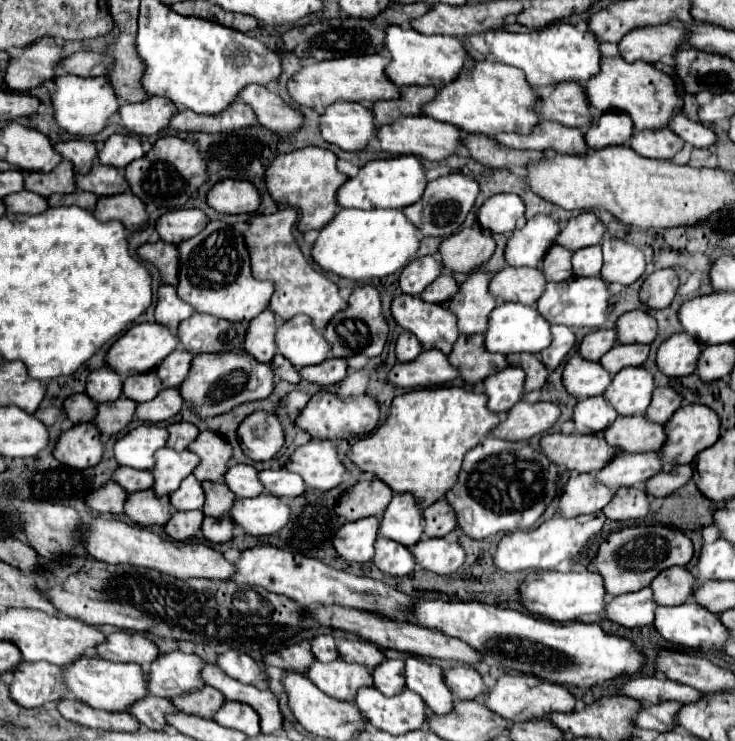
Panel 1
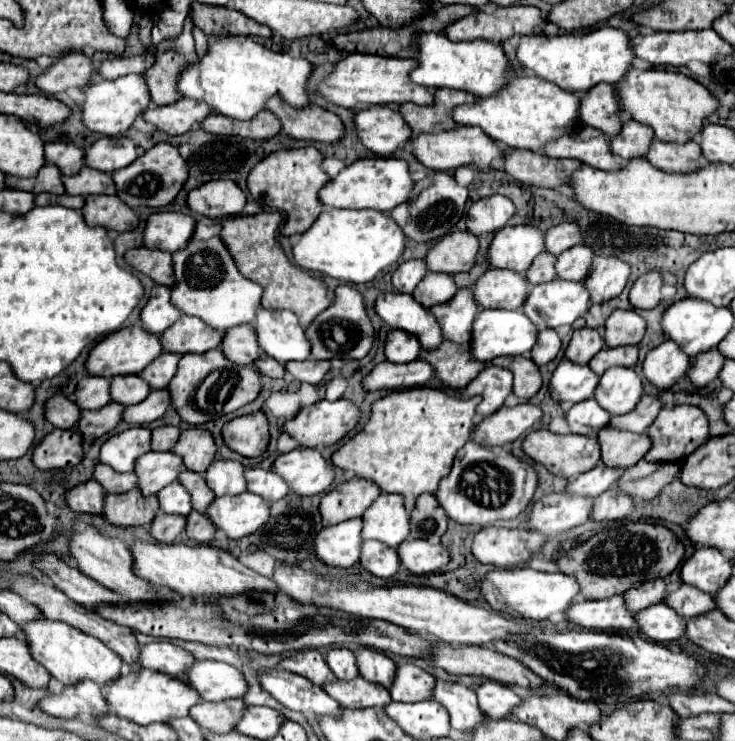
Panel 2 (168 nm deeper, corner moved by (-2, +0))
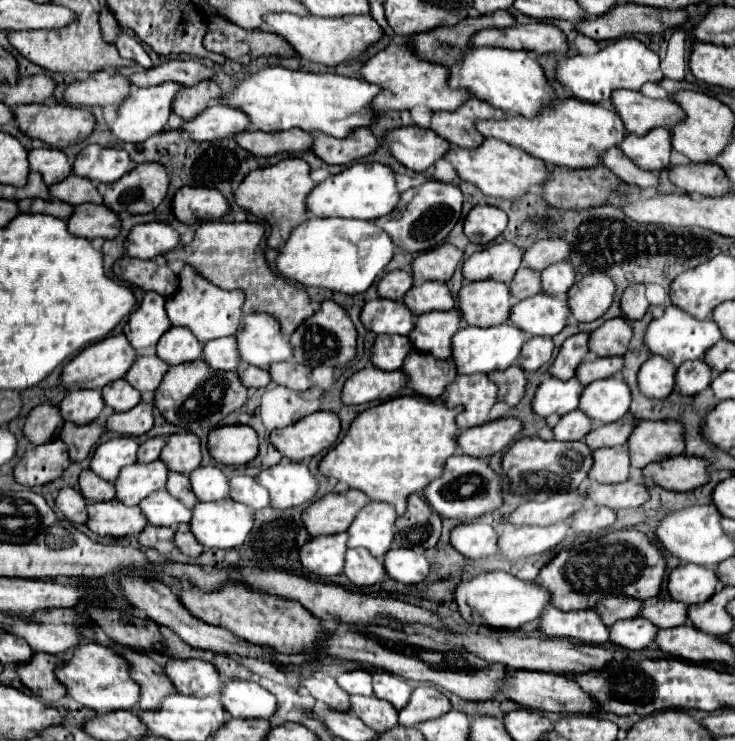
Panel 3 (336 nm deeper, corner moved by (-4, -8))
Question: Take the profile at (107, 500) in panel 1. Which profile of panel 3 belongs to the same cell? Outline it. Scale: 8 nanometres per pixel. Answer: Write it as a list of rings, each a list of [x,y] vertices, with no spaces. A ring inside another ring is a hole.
[[[62,488],[56,496],[56,508],[74,524],[84,524],[88,520],[86,500],[74,488]]]

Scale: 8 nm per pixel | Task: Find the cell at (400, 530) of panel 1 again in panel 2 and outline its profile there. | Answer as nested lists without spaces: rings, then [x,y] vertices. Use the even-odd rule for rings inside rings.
[[[382,494],[362,516],[364,520],[364,540],[378,540],[390,548],[400,546],[410,536],[410,514],[404,508],[402,494]]]

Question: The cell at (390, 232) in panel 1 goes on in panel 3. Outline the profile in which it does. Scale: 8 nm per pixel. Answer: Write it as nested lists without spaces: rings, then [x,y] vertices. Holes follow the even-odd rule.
[[[310,216],[306,224],[300,224],[290,234],[290,240],[282,246],[276,256],[276,268],[284,278],[296,280],[302,286],[316,286],[326,288],[342,294],[360,294],[368,290],[368,286],[378,278],[378,274],[386,268],[386,264],[394,256],[394,244],[386,232],[374,226],[368,220],[350,220],[350,218],[316,218]]]

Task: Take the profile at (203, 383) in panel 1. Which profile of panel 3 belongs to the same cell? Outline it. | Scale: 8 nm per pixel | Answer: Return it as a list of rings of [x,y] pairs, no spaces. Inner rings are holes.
[[[194,360],[170,366],[166,380],[162,380],[158,392],[154,392],[154,406],[170,424],[194,432],[198,428],[216,428],[218,422],[230,412],[238,410],[246,398],[248,388],[240,382],[236,372],[218,372],[212,370],[204,360]]]

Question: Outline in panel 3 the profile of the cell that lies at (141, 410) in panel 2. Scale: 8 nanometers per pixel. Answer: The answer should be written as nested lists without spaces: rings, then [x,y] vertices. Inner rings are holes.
[[[140,402],[138,406],[130,408],[130,412],[114,412],[112,416],[108,416],[104,428],[128,436],[146,434],[154,424],[152,410],[154,410],[152,402]]]

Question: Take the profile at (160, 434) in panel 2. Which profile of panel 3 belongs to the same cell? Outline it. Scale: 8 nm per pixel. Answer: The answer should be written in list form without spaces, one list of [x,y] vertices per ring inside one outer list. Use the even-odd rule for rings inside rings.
[[[148,438],[144,444],[140,444],[138,448],[138,462],[154,462],[158,460],[162,448],[164,448],[166,440],[164,438]]]

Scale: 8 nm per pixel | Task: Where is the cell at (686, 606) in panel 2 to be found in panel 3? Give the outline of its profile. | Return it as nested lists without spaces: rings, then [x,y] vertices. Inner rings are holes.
[[[666,598],[666,600],[658,600],[656,604],[644,604],[640,610],[640,616],[650,620],[652,624],[656,624],[658,628],[674,628],[680,624],[686,624],[686,604]]]

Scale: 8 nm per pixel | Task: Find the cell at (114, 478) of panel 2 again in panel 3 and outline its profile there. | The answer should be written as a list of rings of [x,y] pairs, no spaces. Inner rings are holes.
[[[82,470],[78,478],[78,490],[90,502],[108,502],[114,500],[114,484],[98,478],[92,470]]]

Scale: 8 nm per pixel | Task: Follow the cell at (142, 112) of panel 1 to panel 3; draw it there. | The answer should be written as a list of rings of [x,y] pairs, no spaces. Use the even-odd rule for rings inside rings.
[[[216,104],[206,108],[200,116],[190,122],[184,122],[184,130],[196,140],[216,140],[216,138],[232,138],[238,132],[248,130],[250,120],[238,108],[226,108],[224,104]]]

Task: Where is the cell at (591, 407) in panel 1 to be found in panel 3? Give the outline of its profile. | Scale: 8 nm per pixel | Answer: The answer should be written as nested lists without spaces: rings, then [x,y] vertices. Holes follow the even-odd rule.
[[[580,410],[568,412],[552,428],[554,440],[562,440],[562,442],[566,442],[566,440],[582,440],[586,436],[586,432],[590,432],[592,424],[594,422],[584,412],[580,412]]]

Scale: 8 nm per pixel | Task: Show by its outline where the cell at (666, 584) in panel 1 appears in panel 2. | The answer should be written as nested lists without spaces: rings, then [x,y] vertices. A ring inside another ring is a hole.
[[[660,578],[660,580],[646,580],[642,586],[630,588],[628,592],[624,592],[624,598],[626,598],[628,610],[636,614],[638,610],[644,610],[652,604],[664,602],[666,594],[668,594],[666,578]]]

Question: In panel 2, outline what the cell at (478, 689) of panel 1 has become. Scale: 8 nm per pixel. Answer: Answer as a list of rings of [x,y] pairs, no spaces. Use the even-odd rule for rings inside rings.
[[[482,680],[478,686],[474,686],[474,692],[478,696],[480,710],[490,718],[506,718],[510,716],[512,708],[520,704],[520,696],[516,696],[508,686],[496,684],[494,680]]]

